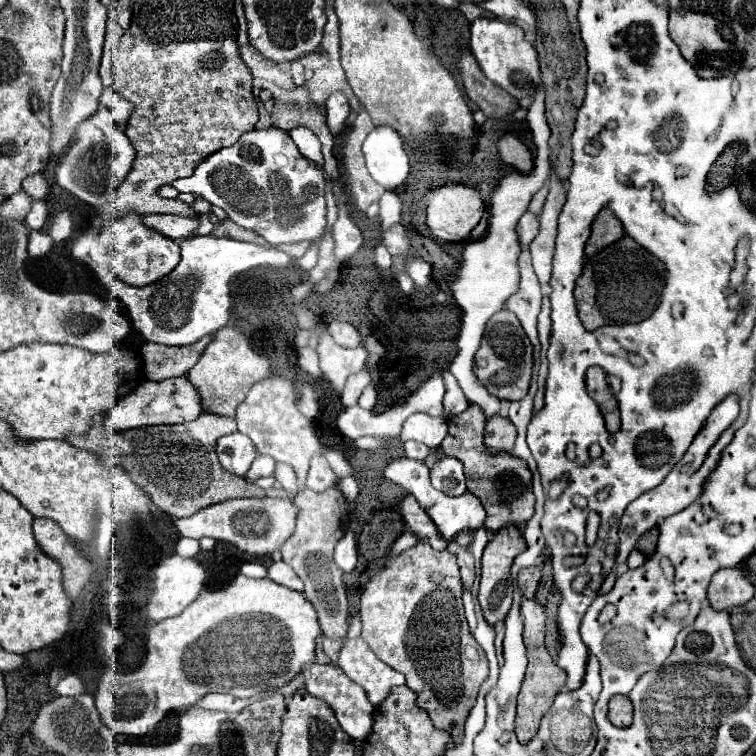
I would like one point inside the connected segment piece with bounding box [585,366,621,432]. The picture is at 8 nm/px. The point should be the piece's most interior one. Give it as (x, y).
(597, 386)

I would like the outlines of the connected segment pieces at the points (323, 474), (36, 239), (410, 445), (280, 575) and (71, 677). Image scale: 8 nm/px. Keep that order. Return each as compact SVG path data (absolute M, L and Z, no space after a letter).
M315 454L313 460L311 460L311 468L309 468L309 476L307 476L307 486L311 490L315 490L315 492L323 492L331 484L335 484L335 480L337 480L337 476L329 468L327 458L323 454Z
M31 230L29 232L29 256L31 258L39 258L39 256L45 256L53 246L53 240L47 232L35 232Z
M405 442L405 456L407 458L415 458L415 460L425 460L429 454L429 446L421 444L421 442Z
M273 562L273 564L269 566L269 578L271 578L273 582L283 584L283 586L287 586L287 588L293 588L293 590L297 590L297 592L303 590L301 578L299 578L299 576L293 572L293 568L287 566L285 562Z
M67 674L65 678L59 680L55 692L59 696L77 696L77 694L85 692L85 686L83 686L83 682L81 682L81 678L77 674Z

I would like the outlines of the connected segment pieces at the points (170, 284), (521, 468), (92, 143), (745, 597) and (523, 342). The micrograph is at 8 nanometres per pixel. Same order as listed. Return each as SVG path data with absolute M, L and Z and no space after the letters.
M209 234L191 236L183 240L181 262L175 266L171 274L153 282L151 286L133 288L101 268L95 268L95 274L109 295L127 308L133 326L145 336L145 340L167 346L185 346L197 342L207 334L213 334L215 330L227 324L231 308L229 282L237 274L259 266L283 268L287 264L297 264L297 260L289 258L285 252L279 252L275 248L263 248L257 244L237 242L231 238L215 238Z
M469 404L465 412L451 416L447 422L449 422L449 436L445 436L441 450L463 462L467 490L475 494L481 500L483 508L487 510L485 528L497 532L507 524L521 526L523 522L527 522L533 516L533 506L535 506L531 470L527 468L527 464L523 464L517 456L513 458L509 452L499 452L499 456L491 456L491 452L487 452L487 446L483 444L487 418L479 406Z
M99 104L99 110L77 128L69 150L61 156L61 162L57 166L57 184L81 198L83 202L101 210L107 202L111 202L115 190L127 178L133 162L135 148L127 140L125 132L115 126L107 108Z
M725 568L711 578L711 584L707 588L707 598L711 608L729 610L747 604L753 598L753 592L755 588L739 568Z
M501 310L487 322L479 352L475 354L475 374L483 386L499 400L519 400L529 392L533 372L533 346L515 314Z

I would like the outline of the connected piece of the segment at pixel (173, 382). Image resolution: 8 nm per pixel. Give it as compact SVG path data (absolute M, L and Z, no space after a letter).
M187 376L167 378L161 382L155 380L143 380L137 388L133 388L127 396L119 398L115 408L111 410L111 416L107 420L107 430L121 432L129 428L139 426L157 426L157 424L183 424L195 420L203 412L199 392L195 392L195 386L189 382Z

